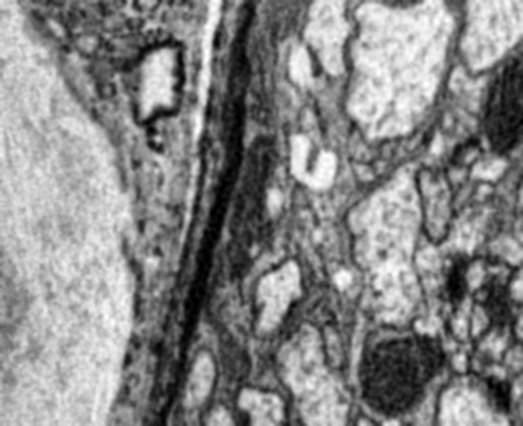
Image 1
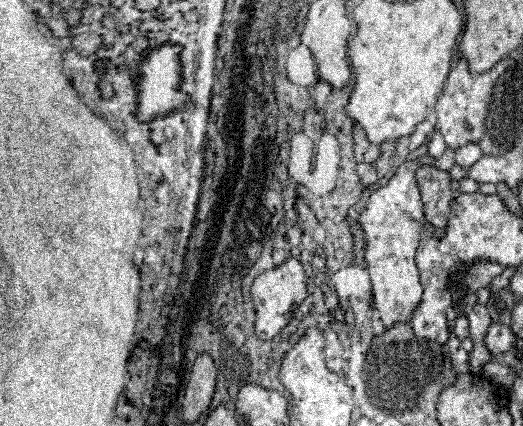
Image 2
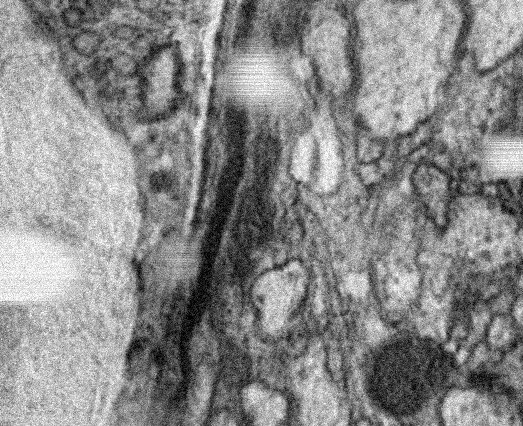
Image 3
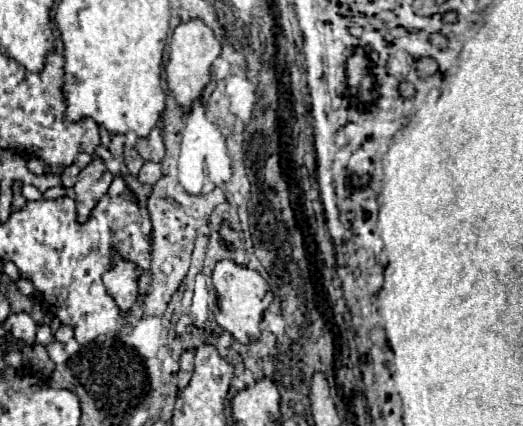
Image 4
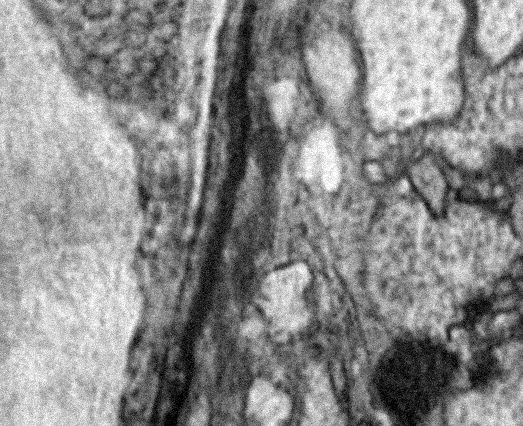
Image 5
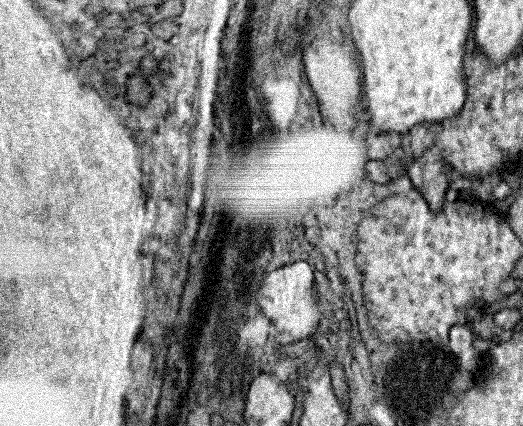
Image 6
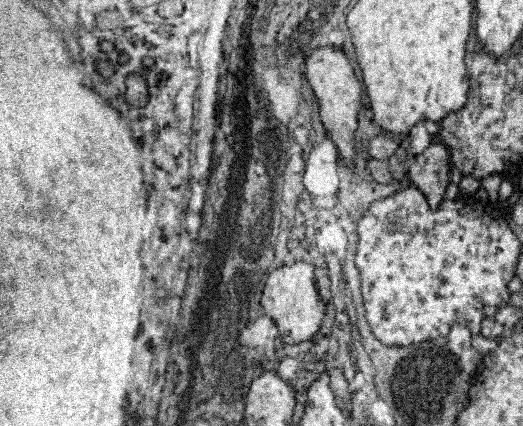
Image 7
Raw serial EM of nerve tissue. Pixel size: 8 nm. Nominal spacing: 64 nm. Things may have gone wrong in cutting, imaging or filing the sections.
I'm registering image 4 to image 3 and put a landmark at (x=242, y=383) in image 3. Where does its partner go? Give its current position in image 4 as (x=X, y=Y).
(x=280, y=383)

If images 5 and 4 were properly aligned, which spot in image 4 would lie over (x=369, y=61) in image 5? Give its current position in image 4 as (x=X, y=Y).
(x=153, y=61)

